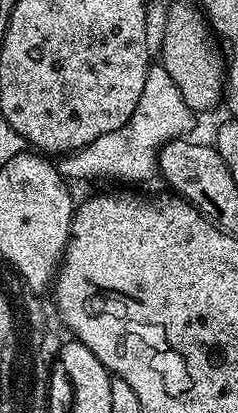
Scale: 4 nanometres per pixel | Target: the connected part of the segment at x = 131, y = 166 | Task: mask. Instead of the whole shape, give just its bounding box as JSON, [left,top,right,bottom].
[56,63,194,181]

